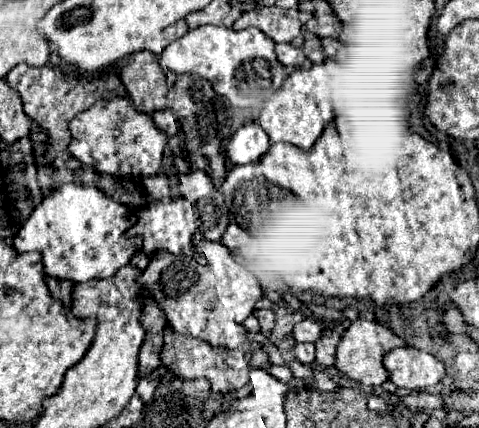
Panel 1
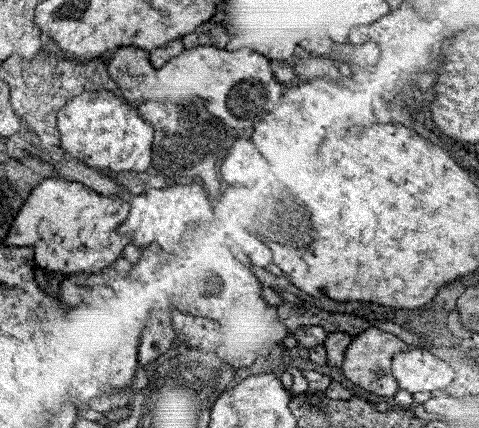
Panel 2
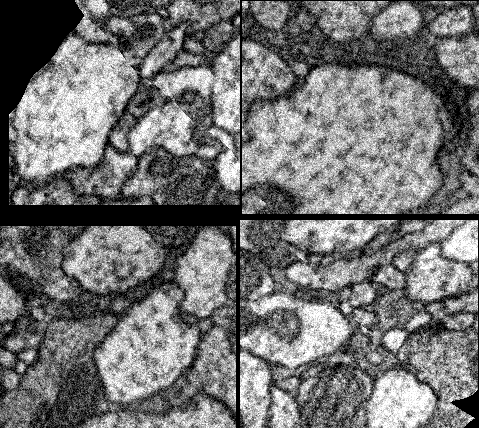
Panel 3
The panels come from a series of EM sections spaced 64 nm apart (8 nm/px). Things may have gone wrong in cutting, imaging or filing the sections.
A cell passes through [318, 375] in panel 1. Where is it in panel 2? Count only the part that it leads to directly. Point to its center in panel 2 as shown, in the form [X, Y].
[335, 390]

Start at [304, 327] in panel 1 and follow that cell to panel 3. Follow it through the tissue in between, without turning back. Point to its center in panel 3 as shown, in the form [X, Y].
[365, 293]

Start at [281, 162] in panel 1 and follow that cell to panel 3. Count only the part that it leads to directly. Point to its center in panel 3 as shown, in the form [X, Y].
[348, 152]

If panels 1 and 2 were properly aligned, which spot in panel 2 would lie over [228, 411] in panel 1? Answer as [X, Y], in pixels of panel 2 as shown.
[233, 391]

